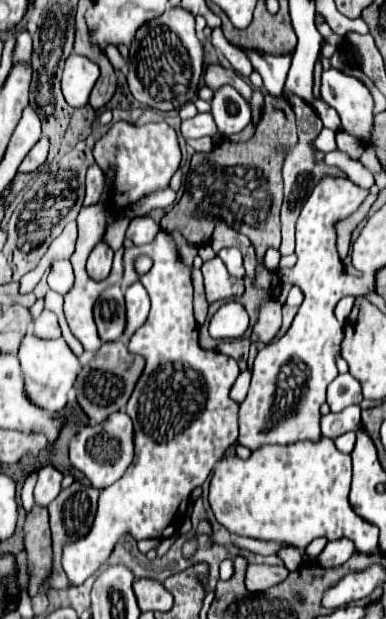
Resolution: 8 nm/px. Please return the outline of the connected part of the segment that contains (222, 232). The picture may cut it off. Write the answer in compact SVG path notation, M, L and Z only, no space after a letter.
M217 221L217 227L215 227L215 233L213 233L210 241L210 245L217 254L222 248L235 246L241 249L243 253L243 259L245 259L245 271L247 271L247 277L253 281L255 279L255 271L257 271L257 255L255 255L255 249L253 249L253 243L241 235L239 231L227 227L223 221Z

